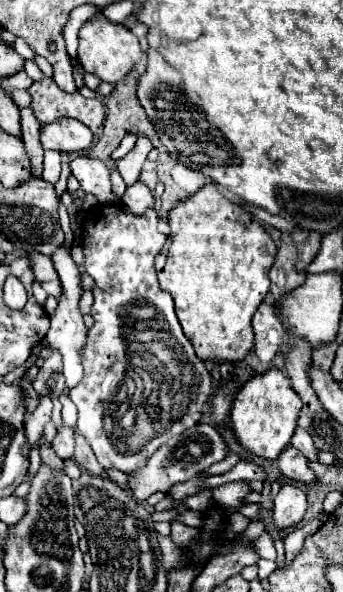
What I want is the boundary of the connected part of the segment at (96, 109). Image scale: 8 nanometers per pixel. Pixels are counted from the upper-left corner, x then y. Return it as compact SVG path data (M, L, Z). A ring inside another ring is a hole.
M44 78L40 82L32 82L28 88L28 94L32 96L32 112L40 126L52 124L64 116L76 118L82 124L86 124L92 132L98 132L104 120L104 106L98 98L84 98L80 92L68 94L56 86L52 78Z

